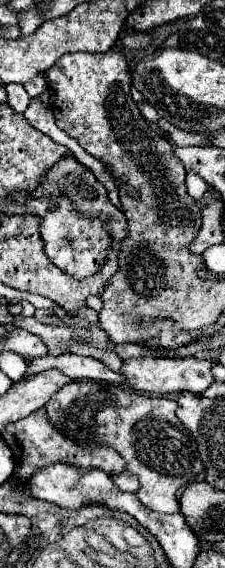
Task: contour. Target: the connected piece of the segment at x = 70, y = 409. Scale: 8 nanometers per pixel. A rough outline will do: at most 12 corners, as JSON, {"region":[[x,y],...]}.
{"region":[[73,381],[45,405],[57,431],[105,445],[135,495],[177,513],[203,471],[177,403]]}

